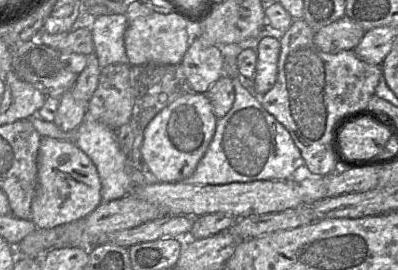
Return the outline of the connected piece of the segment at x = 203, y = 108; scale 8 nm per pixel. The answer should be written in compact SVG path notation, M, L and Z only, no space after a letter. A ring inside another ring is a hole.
M185 94L162 109L144 130L141 171L148 170L159 182L177 182L190 177L205 154L216 129L217 118L206 94Z

